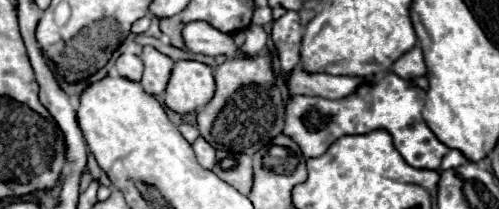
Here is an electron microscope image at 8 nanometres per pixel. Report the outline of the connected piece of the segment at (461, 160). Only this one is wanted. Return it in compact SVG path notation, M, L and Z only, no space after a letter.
M450 150L446 156L444 156L444 160L442 160L442 166L440 166L440 170L450 170L450 168L458 168L458 166L462 166L462 164L466 164L466 162L470 162L460 150Z

